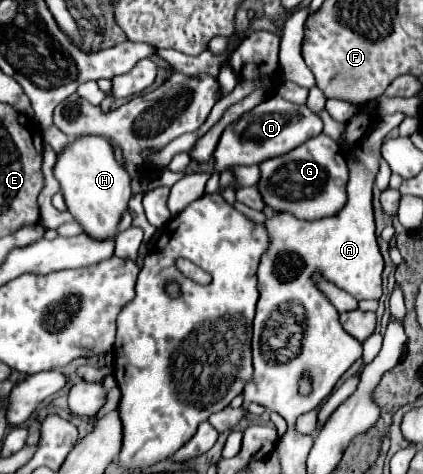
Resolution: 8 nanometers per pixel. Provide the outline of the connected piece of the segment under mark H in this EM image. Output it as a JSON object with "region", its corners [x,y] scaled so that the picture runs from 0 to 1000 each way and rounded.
{"region":[[[215,283],[182,287],[135,329],[125,367],[144,388],[158,443],[177,456],[177,464],[210,498],[239,506],[277,494],[277,473],[286,464],[286,451],[300,443],[300,422],[310,418],[310,376],[291,346],[277,338],[272,312],[253,291]]]}

